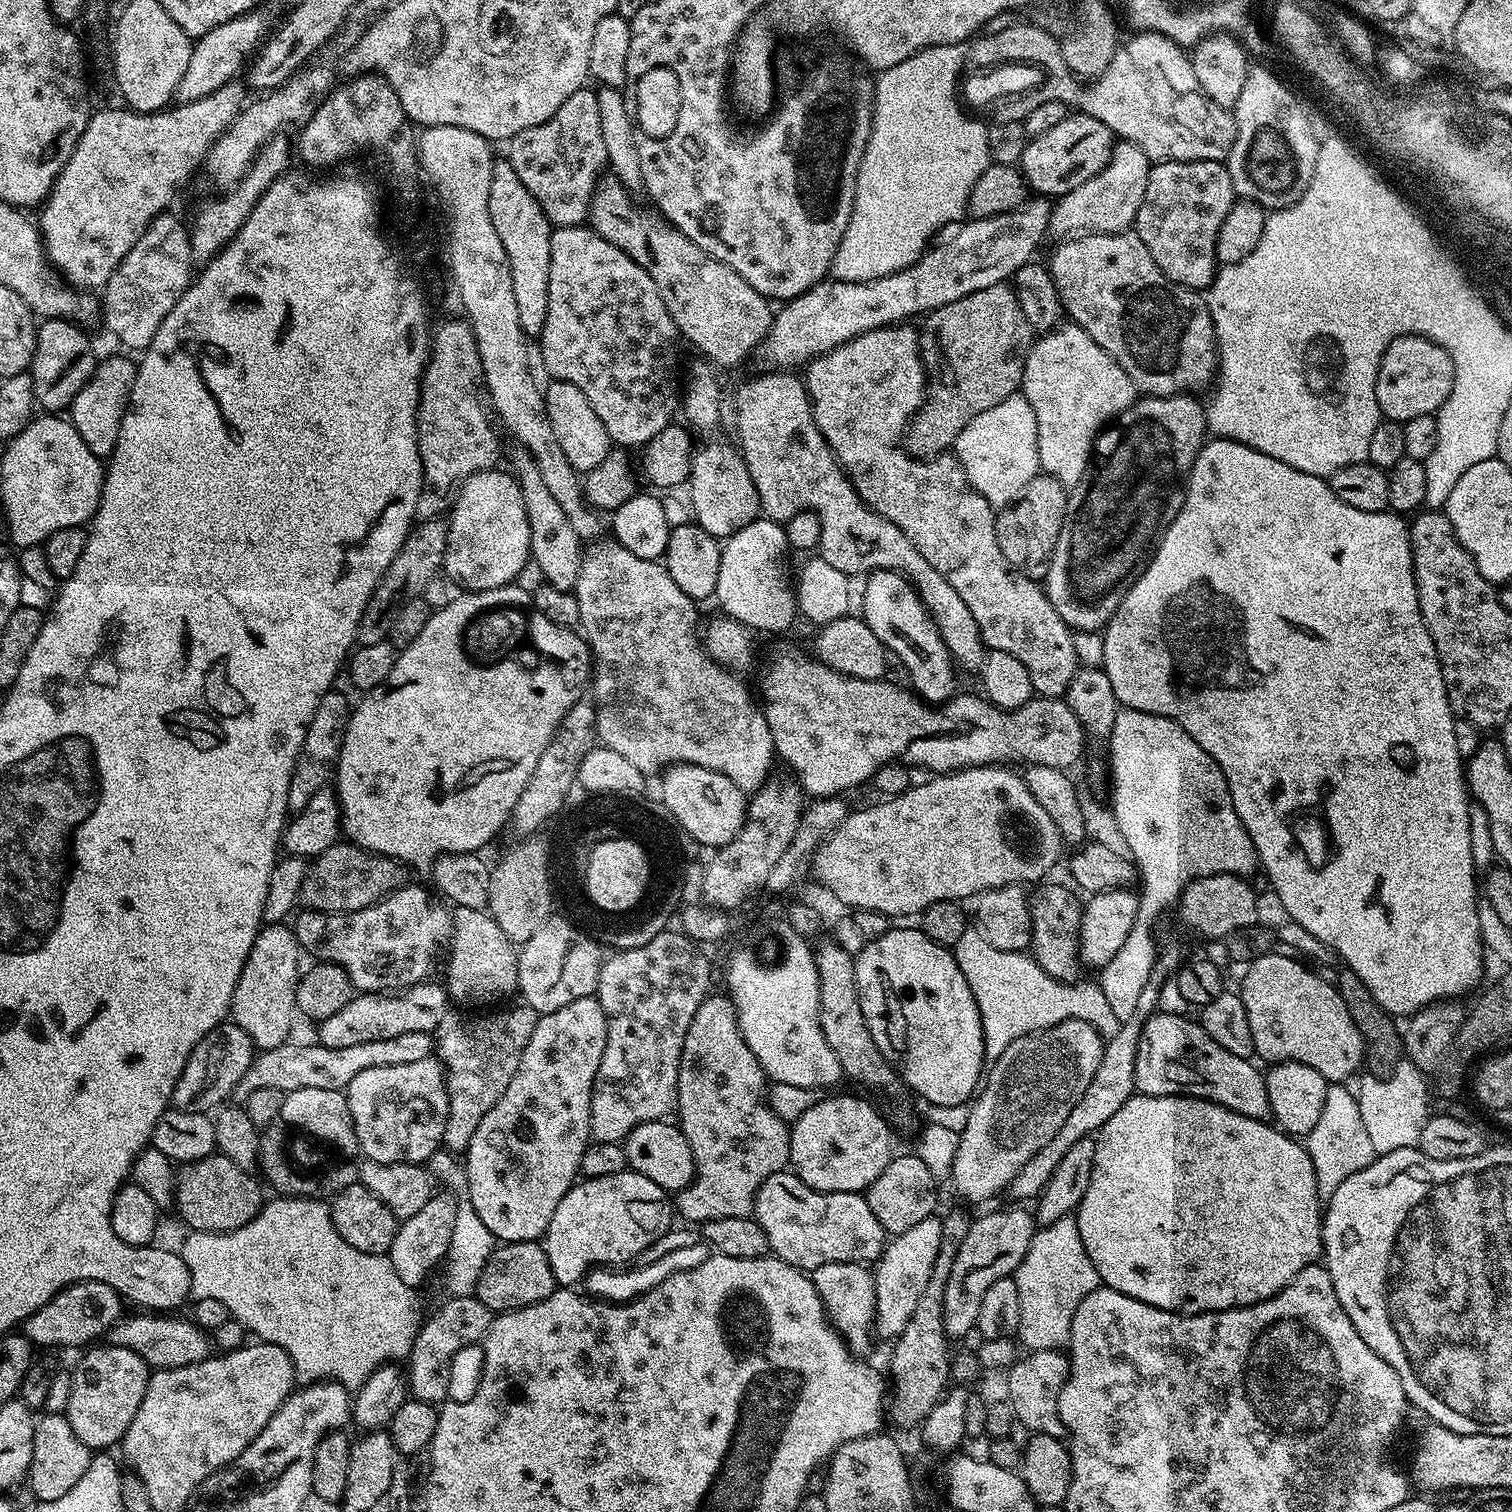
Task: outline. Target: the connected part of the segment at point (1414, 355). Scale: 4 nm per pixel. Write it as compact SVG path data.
M1399 336L1382 354L1374 394L1383 419L1403 422L1433 415L1450 398L1453 386L1454 362L1442 346L1424 336Z

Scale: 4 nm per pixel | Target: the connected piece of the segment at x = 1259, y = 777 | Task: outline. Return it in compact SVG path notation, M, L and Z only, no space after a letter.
M1212 438L1201 448L1198 458L1192 467L1192 473L1188 479L1188 492L1184 495L1182 510L1170 522L1170 526L1164 532L1156 553L1148 563L1147 570L1130 586L1130 590L1120 603L1120 611L1112 615L1106 627L1103 629L1104 658L1102 667L1110 678L1110 686L1114 686L1114 694L1117 701L1124 708L1133 708L1139 712L1149 712L1155 716L1165 716L1173 720L1222 770L1222 774L1228 783L1230 798L1234 802L1234 810L1238 810L1238 818L1246 826L1250 838L1256 847L1259 867L1264 868L1276 896L1280 899L1282 907L1288 911L1287 919L1293 924L1302 926L1314 934L1326 946L1330 946L1341 961L1345 960L1347 971L1358 974L1362 982L1366 982L1366 990L1374 994L1374 1002L1386 1009L1393 1018L1407 1018L1413 1012L1425 1004L1435 1004L1437 1000L1460 998L1463 992L1468 992L1480 980L1484 972L1484 956L1486 949L1480 939L1480 928L1476 900L1478 897L1478 869L1471 858L1470 848L1470 793L1466 779L1466 768L1462 763L1461 754L1458 752L1455 726L1457 719L1452 714L1452 707L1446 698L1446 682L1442 682L1442 670L1438 662L1438 654L1434 650L1434 638L1430 638L1430 630L1422 618L1422 610L1418 606L1418 590L1414 578L1414 562L1412 561L1412 543L1408 533L1408 524L1403 515L1391 510L1387 512L1367 512L1366 510L1354 510L1354 506L1346 506L1342 498L1334 494L1334 490L1328 485L1327 479L1314 474L1306 474L1302 470L1294 470L1294 466L1286 466L1286 462L1278 462L1278 458L1270 458L1270 454L1262 454L1245 444L1239 444L1236 440L1222 440Z

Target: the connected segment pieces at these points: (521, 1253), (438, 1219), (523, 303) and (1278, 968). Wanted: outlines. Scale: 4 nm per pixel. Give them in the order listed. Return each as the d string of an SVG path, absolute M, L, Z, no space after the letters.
M527 1240L513 1244L501 1243L493 1250L486 1266L482 1266L482 1278L478 1278L474 1295L491 1312L499 1314L534 1306L534 1302L550 1298L557 1287L554 1270L550 1270L550 1258L546 1258L543 1243Z
M433 1194L430 1202L418 1210L418 1214L410 1214L410 1218L399 1221L394 1242L386 1253L394 1271L406 1286L413 1290L419 1289L419 1284L428 1280L428 1275L441 1267L447 1257L450 1238L454 1234L454 1218L456 1217L456 1200L453 1197Z
M506 158L497 159L494 175L490 178L490 222L494 222L494 231L506 249L506 258L510 258L510 278L514 278L514 303L518 306L518 322L522 322L524 335L538 338L546 326L546 310L550 306L550 238L553 225L549 224L542 206L526 190L522 178L518 178L514 166Z
M1279 951L1267 952L1247 965L1238 987L1242 1006L1246 1006L1255 1055L1268 1060L1269 1065L1286 1060L1302 1062L1314 1066L1330 1082L1347 1081L1347 1076L1354 1075L1356 1067L1364 1063L1364 1043L1350 1010L1346 1010L1346 1002L1342 1002L1339 987L1327 984L1295 955Z

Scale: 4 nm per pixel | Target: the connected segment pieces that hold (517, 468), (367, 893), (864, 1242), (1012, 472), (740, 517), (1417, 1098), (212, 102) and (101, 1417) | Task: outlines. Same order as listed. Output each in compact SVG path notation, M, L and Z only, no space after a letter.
M519 446L513 448L510 471L522 490L522 502L526 502L526 518L530 522L530 550L532 551L530 559L538 562L538 567L542 569L544 575L545 585L563 592L572 592L578 582L578 570L582 570L585 545L574 530L570 518L566 518L562 506L558 506L554 494L550 494L550 489L546 487L534 457L525 448Z
M341 842L309 863L299 903L313 912L357 912L404 887L410 880L408 872L409 869L392 856L379 856L354 843Z
M791 1170L770 1174L762 1182L751 1215L766 1230L771 1255L801 1270L826 1262L875 1262L886 1247L884 1227L861 1193L819 1192L806 1186Z
M1017 394L978 414L978 418L970 418L970 426L958 434L954 455L960 461L962 470L966 470L966 478L970 478L974 490L978 490L978 494L982 494L993 509L1013 504L1041 471L1038 422L1030 402L1023 394Z
M708 444L701 452L699 449L694 456L694 480L696 476L696 516L694 520L710 535L717 538L732 536L740 528L757 519L760 512L760 499L754 482L750 478L748 464L733 445L732 448L728 444Z
M1404 1058L1390 1076L1378 1077L1364 1075L1356 1088L1362 1122L1369 1131L1370 1142L1379 1155L1394 1150L1415 1147L1420 1140L1422 1128L1430 1115L1428 1109L1428 1090L1423 1071L1412 1061Z
M233 82L222 86L218 90L214 90L214 94L206 94L206 98L198 98L194 102L186 102L185 104L177 103L175 106L169 106L158 112L133 112L127 106L119 106L120 108L104 108L93 111L86 130L82 134L82 138L78 142L78 146L74 146L74 154L70 156L70 162L66 162L66 166L58 174L58 178L52 187L52 193L48 199L44 201L39 209L40 220L38 219L38 227L41 236L44 237L44 250L48 254L51 267L57 273L61 272L63 279L67 281L71 287L77 290L96 290L103 289L107 284L110 274L114 274L114 270L118 270L118 266L122 262L122 258L126 258L126 254L130 254L130 250L134 246L134 242L138 242L138 238L142 238L142 234L150 226L150 222L159 216L161 212L169 207L168 204L176 196L176 191L195 174L203 165L204 160L208 157L209 150L214 146L214 142L224 133L229 126L240 117L241 112L246 107L246 99L244 100L244 88L240 82Z
M104 1342L99 1346L89 1347L84 1354L76 1368L71 1369L70 1402L66 1415L74 1434L82 1438L88 1449L112 1450L115 1444L117 1447L123 1441L126 1430L130 1430L130 1422L134 1422L134 1414L138 1414L138 1406L142 1406L142 1394L146 1394L150 1369L144 1359L134 1354L134 1350L126 1350L126 1346Z

